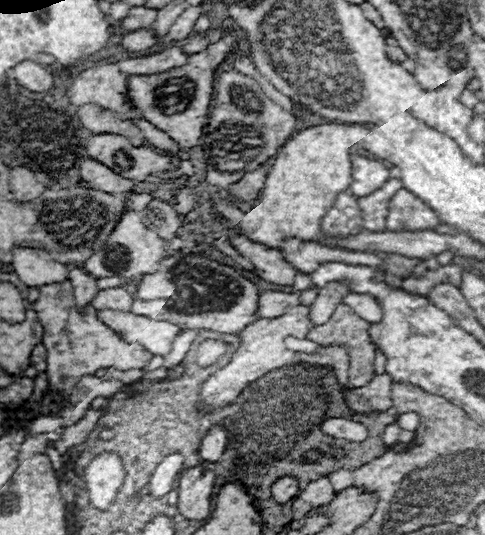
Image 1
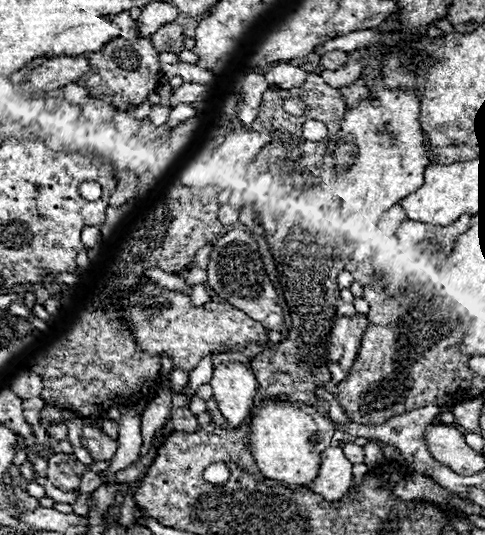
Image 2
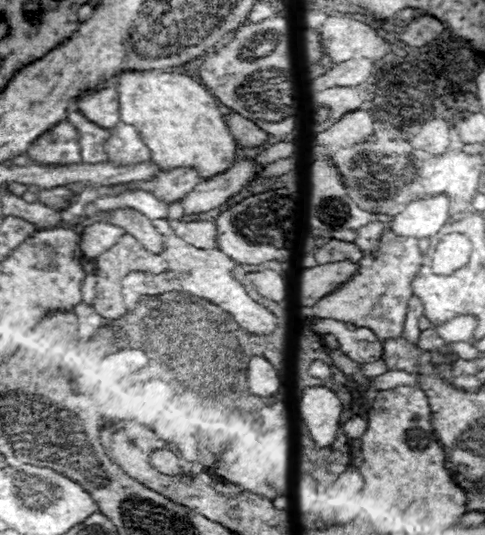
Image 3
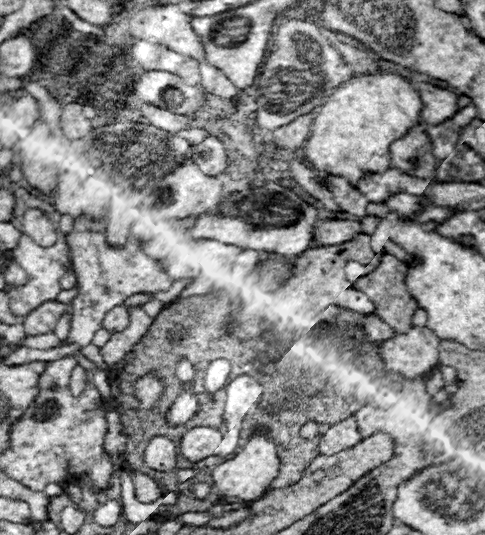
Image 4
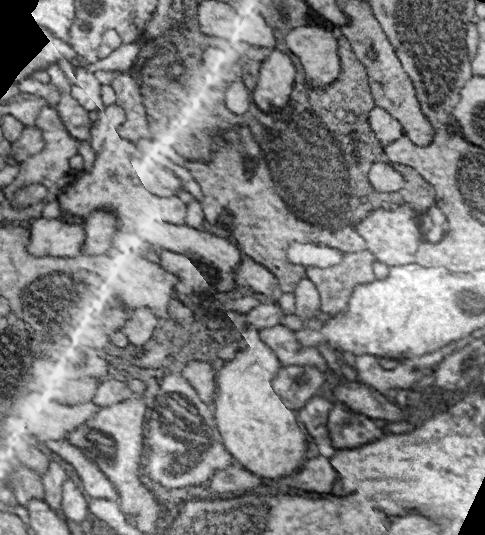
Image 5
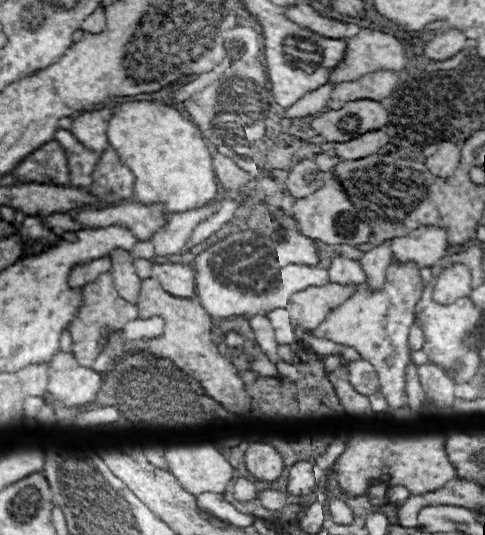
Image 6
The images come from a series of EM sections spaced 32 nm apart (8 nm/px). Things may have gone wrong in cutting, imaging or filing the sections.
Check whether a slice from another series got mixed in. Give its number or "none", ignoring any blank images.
2

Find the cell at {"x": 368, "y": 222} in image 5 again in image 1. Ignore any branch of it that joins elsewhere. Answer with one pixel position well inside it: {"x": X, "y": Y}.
{"x": 375, "y": 396}

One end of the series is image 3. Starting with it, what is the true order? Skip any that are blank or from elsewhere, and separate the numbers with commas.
3, 1, 6, 4, 5

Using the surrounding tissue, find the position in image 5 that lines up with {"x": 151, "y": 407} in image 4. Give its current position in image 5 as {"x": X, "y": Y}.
{"x": 185, "y": 56}

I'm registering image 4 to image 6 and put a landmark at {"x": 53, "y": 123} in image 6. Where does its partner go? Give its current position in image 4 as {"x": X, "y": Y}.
{"x": 477, "y": 103}

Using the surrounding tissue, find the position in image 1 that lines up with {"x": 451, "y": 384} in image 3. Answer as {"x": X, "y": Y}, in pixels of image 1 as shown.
{"x": 0, "y": 431}

